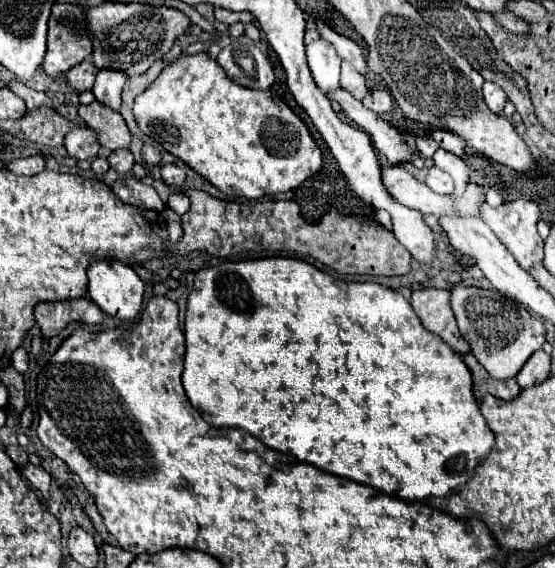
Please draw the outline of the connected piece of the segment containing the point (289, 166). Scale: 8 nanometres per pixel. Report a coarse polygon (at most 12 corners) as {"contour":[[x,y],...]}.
{"contour":[[208,53],[136,97],[140,131],[228,195],[322,171],[304,121]]}

